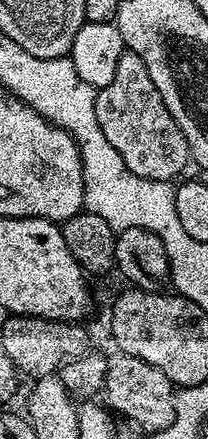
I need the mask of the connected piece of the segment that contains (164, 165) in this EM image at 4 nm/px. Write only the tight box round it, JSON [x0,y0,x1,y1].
[96,50,191,181]

